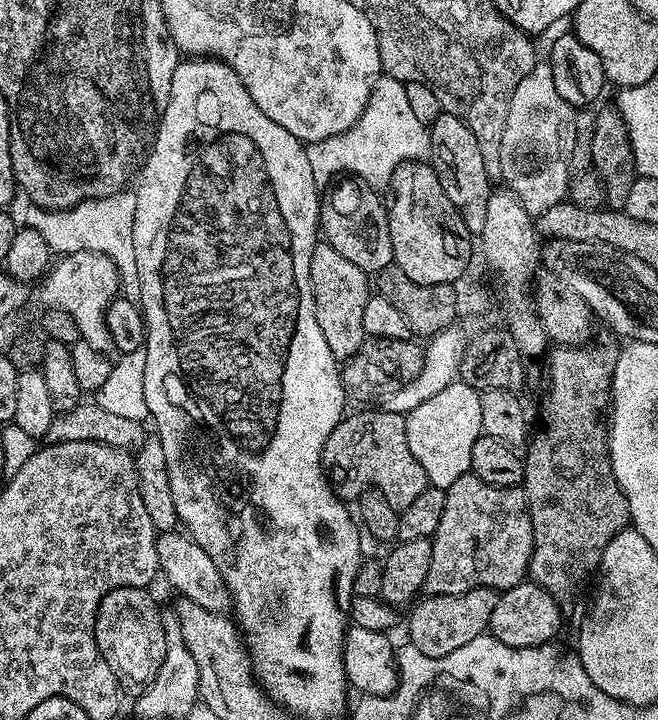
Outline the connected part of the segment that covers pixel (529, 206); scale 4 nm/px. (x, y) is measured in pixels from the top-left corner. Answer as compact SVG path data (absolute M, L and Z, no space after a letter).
M538 62L518 82L514 98L510 98L510 110L506 114L506 130L502 130L502 184L522 202L530 214L550 210L561 203L570 192L568 164L574 150L574 126L576 112L558 94L554 86L552 68L546 62Z

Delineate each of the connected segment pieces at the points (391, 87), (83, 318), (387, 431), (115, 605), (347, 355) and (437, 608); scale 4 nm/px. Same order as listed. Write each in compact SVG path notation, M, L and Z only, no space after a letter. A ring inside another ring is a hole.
M381 75L352 128L307 145L310 170L314 170L316 184L325 180L331 185L334 178L347 174L374 189L384 190L391 185L394 170L398 170L400 164L405 164L407 160L424 160L431 153L432 133L429 125L418 122L406 98L404 86L403 80Z
M79 251L61 255L39 281L40 300L45 309L60 309L73 320L76 330L95 349L113 351L108 329L108 308L117 299L122 272L115 261L100 252ZM56 261L57 264L56 264Z
M356 412L353 416L345 415L328 435L322 463L341 497L356 498L365 490L375 490L399 513L430 487L426 470L422 470L418 458L410 451L410 442L406 442L404 417L403 412Z
M148 588L110 590L110 594L102 598L96 615L96 641L102 658L110 662L117 677L133 680L139 686L146 686L155 678L166 658L162 608L150 593Z
M318 242L310 258L310 278L314 294L314 310L318 318L318 327L326 337L326 346L337 361L347 362L365 342L362 314L366 311L366 302L370 295L370 276L354 262L342 258L334 246Z
M475 588L466 594L442 594L417 599L411 605L412 613L408 616L407 639L430 658L454 654L454 650L466 646L466 642L474 642L474 638L489 631L490 614L494 614L497 595L493 588Z

